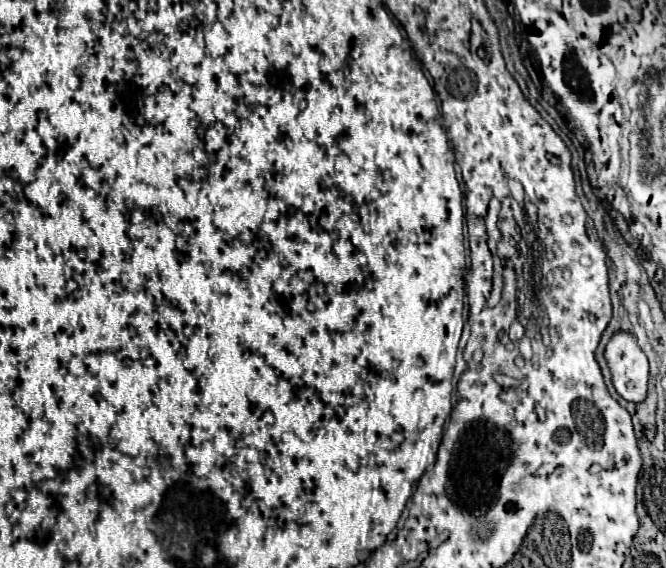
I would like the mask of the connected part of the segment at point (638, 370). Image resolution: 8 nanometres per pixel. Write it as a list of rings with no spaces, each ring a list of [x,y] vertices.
[[[616,333],[610,339],[604,357],[618,395],[632,403],[644,401],[648,387],[648,357],[638,347],[636,339],[630,333]]]

